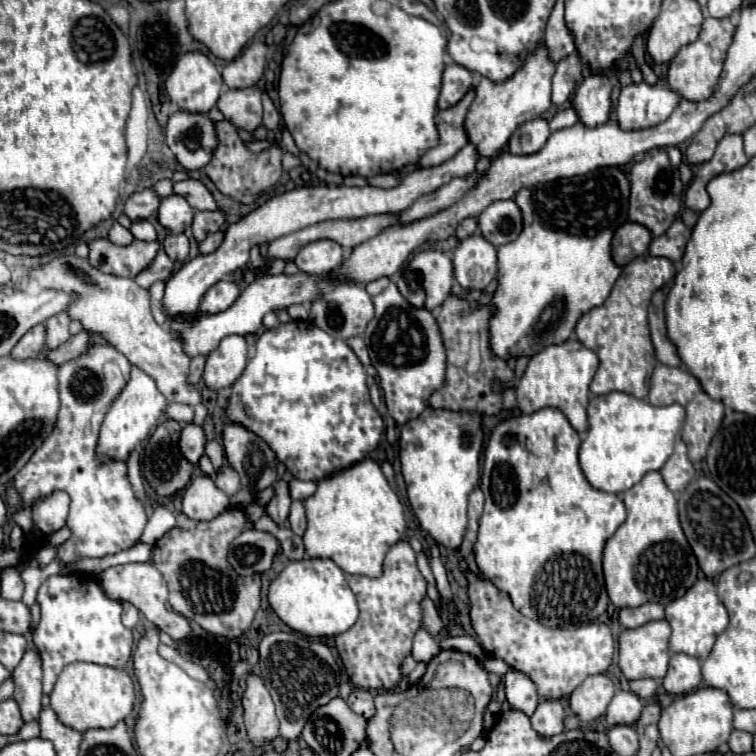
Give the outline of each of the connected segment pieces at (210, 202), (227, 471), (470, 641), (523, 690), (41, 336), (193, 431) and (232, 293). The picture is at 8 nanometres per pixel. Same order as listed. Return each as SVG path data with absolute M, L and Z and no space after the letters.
M182 180L174 184L174 192L184 196L194 210L218 210L218 204L210 190L200 180Z
M224 464L220 470L218 470L218 476L216 476L216 486L220 490L224 490L228 496L234 496L242 486L240 486L240 478L238 478L238 472L230 466L230 464Z
M472 636L466 638L440 638L440 646L442 648L454 648L454 650L462 650L462 652L470 652L476 658L486 658L486 650L482 650L480 642Z
M508 670L504 676L504 684L506 684L506 700L510 702L510 706L524 710L528 716L532 716L538 706L538 692L532 678L518 670Z
M38 324L18 340L18 344L12 350L12 356L18 360L24 360L24 358L36 356L44 346L46 346L46 328L44 324Z
M184 424L182 436L180 436L180 450L182 450L184 458L188 458L192 464L196 464L200 460L200 456L204 454L204 444L206 444L206 436L204 436L202 426Z
M220 280L218 284L214 284L202 300L200 312L208 312L208 314L218 314L226 308L230 308L236 298L240 296L240 286L232 280Z

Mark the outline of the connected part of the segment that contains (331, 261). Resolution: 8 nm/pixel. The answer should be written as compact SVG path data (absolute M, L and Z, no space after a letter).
M330 240L310 242L294 258L296 266L302 272L316 274L316 276L338 268L342 260L344 260L344 248L338 246L338 242L330 242Z

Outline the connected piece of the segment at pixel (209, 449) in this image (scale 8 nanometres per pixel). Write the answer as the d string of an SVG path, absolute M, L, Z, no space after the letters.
M216 440L208 442L208 444L206 444L206 456L212 460L214 468L218 470L218 468L224 464L224 448L222 448L222 444L216 442Z

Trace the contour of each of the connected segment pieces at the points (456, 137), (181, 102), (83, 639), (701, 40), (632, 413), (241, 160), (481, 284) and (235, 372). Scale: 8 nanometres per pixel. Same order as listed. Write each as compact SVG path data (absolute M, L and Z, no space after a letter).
M474 88L452 108L440 110L436 116L436 126L440 130L440 144L432 150L428 150L420 158L420 166L438 166L446 160L450 160L462 146L468 144L468 136L464 130L464 118L474 100Z
M186 52L166 80L166 92L180 110L208 112L220 96L222 76L202 52Z
M86 574L50 576L38 590L42 616L36 624L34 644L44 664L44 694L50 694L64 666L72 662L94 662L124 668L132 656L132 632L120 620L122 606L104 594L100 582Z
M706 18L702 24L702 32L700 32L698 40L682 46L680 52L670 60L670 68L668 68L668 76L666 76L670 88L676 90L686 100L700 102L700 100L710 98L710 94L714 92L714 86L718 84L734 30L736 28L732 26L730 18L722 18L722 20L720 18Z
M626 392L594 396L588 406L590 430L580 446L580 468L586 480L604 492L626 492L650 470L660 470L674 450L674 440L684 424L684 408L678 404L650 406Z
M216 122L216 132L218 132L220 142L218 142L218 148L216 148L210 164L204 168L204 172L208 174L208 178L216 184L216 188L224 196L228 196L236 202L242 202L242 204L256 202L256 198L264 190L272 188L280 180L280 176L282 176L282 164L280 164L282 150L274 144L272 148L258 152L258 154L248 152L244 148L244 142L238 136L236 128L230 122Z
M474 234L460 242L454 252L454 276L466 290L484 290L498 272L496 246L486 242L482 234Z
M226 336L216 350L208 354L204 382L212 390L222 390L236 382L248 362L248 344L244 336Z

